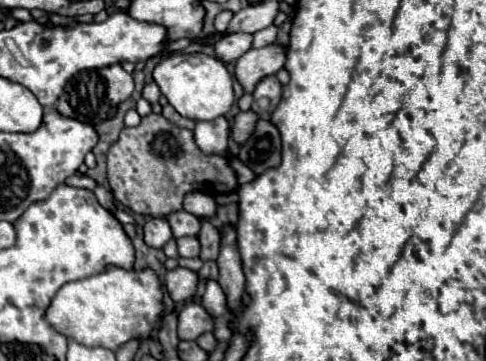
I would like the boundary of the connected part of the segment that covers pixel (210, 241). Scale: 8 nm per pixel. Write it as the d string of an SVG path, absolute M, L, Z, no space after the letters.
M202 221L202 229L200 229L200 235L198 235L198 241L202 245L202 251L200 251L200 259L202 261L216 261L218 259L218 253L220 253L220 243L222 243L222 235L216 227L212 227L210 221Z

